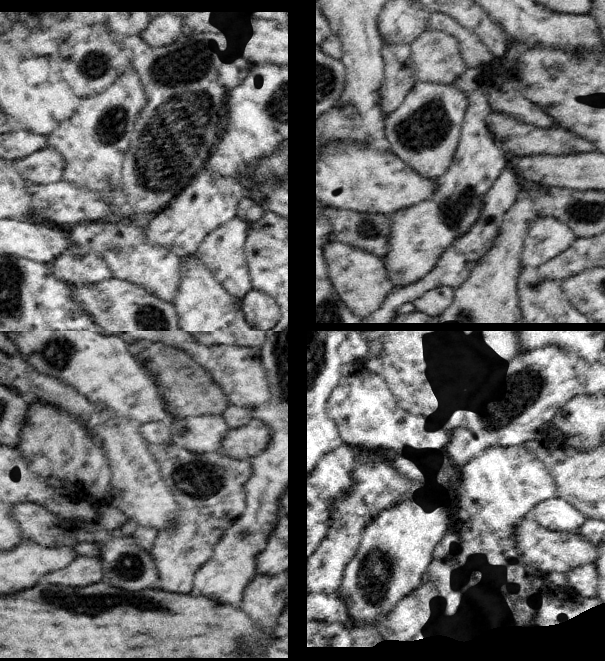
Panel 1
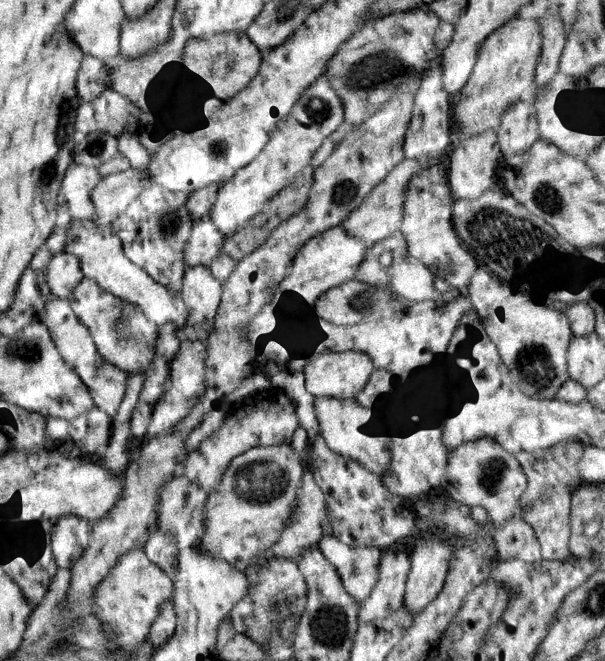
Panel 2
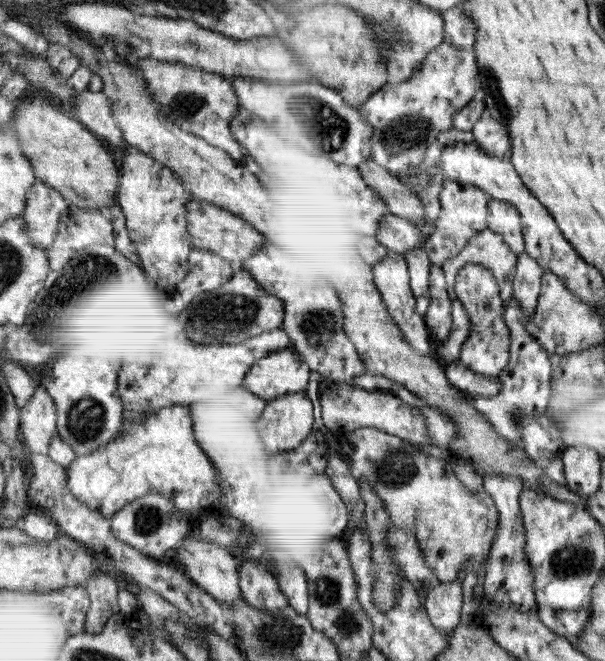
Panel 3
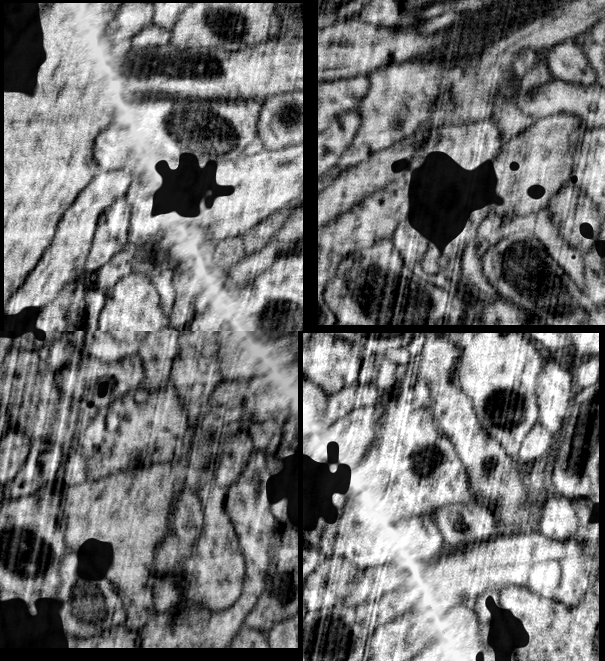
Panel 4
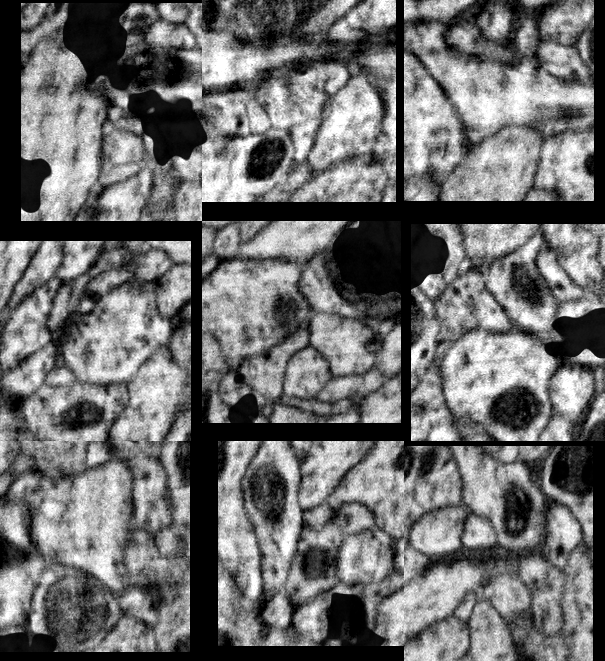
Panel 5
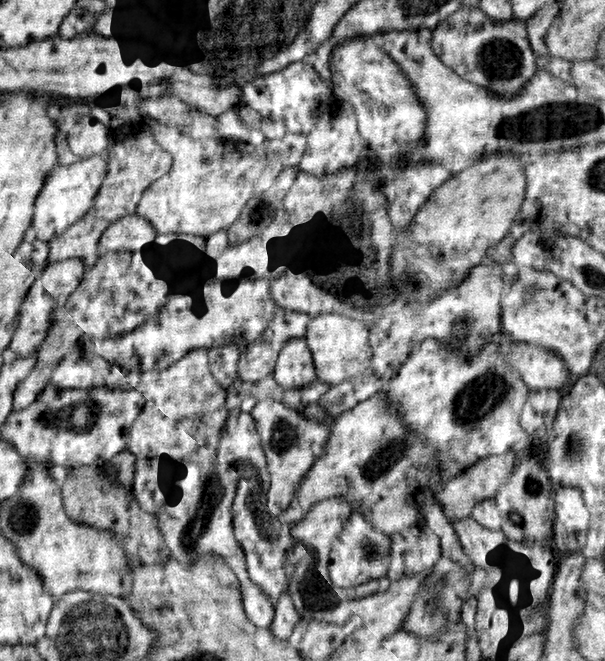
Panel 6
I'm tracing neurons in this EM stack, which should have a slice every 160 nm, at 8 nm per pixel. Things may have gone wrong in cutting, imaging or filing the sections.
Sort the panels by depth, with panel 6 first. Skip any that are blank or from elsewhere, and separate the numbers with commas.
6, 5, 4, 3, 2, 1

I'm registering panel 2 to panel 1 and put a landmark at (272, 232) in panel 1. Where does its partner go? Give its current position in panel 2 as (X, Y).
(413, 333)

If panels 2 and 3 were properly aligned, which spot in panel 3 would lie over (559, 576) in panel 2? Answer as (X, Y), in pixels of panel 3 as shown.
(113, 632)

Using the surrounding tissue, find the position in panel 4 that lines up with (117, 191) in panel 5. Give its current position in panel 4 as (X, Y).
(104, 196)

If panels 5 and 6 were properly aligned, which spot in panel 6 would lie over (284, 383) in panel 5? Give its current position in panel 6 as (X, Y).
(275, 389)

